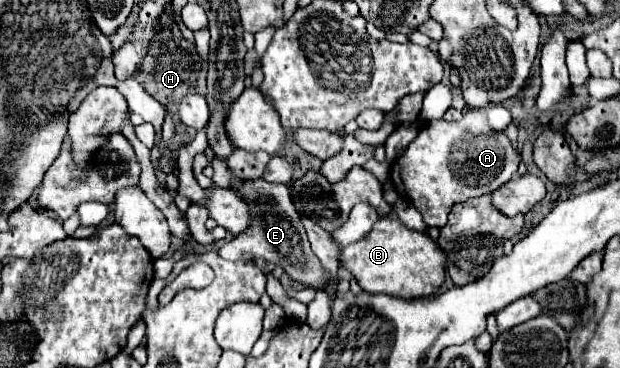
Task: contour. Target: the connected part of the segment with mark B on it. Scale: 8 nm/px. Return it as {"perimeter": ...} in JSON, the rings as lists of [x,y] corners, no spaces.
{"perimeter":[[[381,217],[367,237],[343,247],[339,255],[341,267],[347,269],[367,293],[419,299],[433,295],[445,281],[445,255],[441,249],[435,247],[427,233],[413,231],[399,219]]]}

